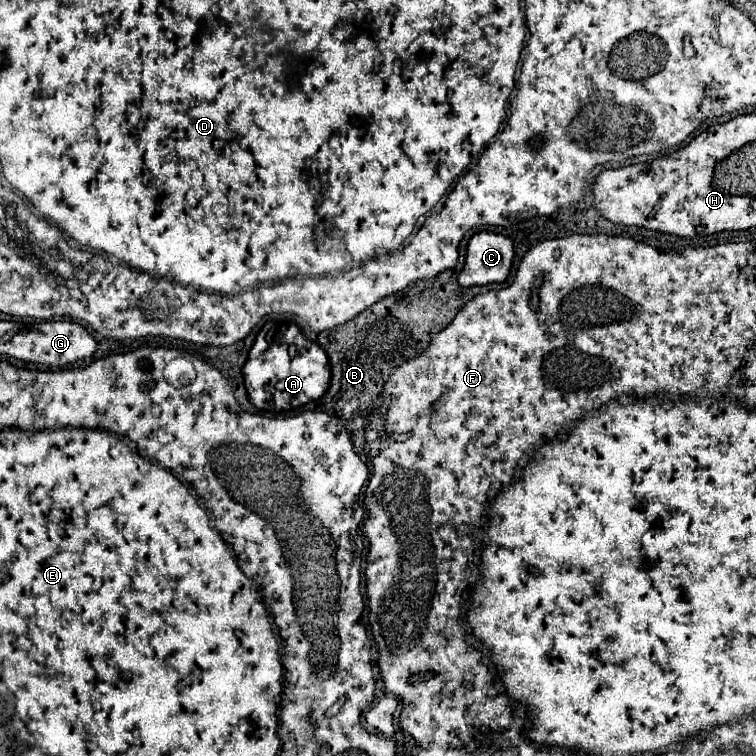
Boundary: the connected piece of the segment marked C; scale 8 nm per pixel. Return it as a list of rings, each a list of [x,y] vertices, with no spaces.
[[[478,232],[470,238],[464,270],[458,276],[460,286],[484,286],[504,282],[510,276],[514,244],[508,236]]]

